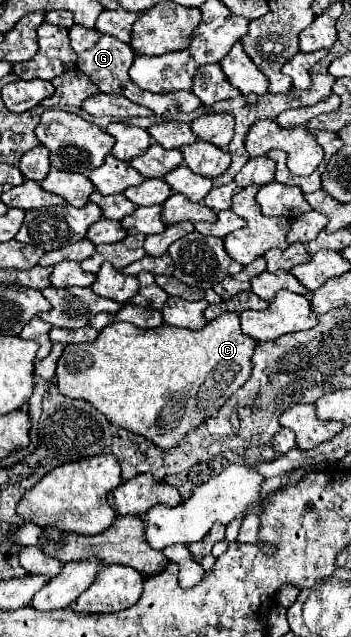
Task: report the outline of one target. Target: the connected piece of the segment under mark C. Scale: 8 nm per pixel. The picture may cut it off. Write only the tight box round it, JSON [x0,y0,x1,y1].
[56,313,256,449]

